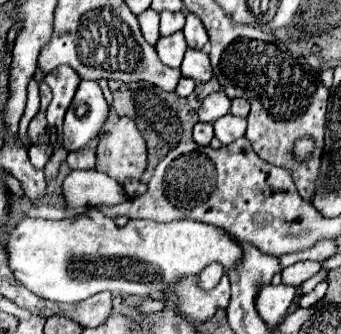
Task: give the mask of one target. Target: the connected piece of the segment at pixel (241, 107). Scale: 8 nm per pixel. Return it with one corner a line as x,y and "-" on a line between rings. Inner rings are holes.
234,98
234,100
232,100
230,114
240,116
240,118
246,118
246,116
248,116
248,112
250,112
250,106
248,106
248,102
246,102
244,98

